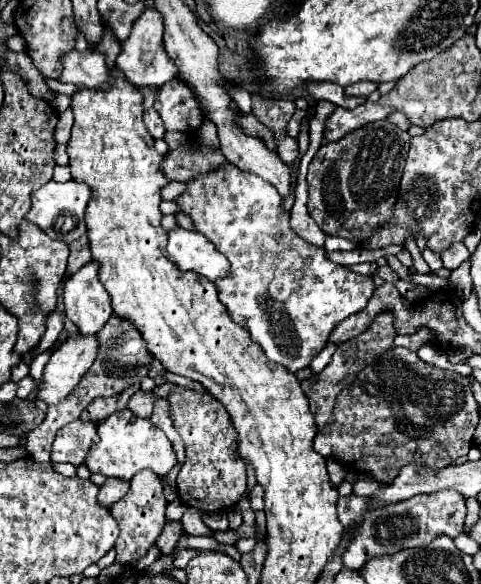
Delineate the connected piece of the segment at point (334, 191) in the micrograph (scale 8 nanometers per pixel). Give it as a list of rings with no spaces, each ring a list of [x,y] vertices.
[[[389,121],[367,123],[353,133],[345,135],[339,143],[327,143],[323,151],[317,151],[313,161],[309,163],[307,183],[309,183],[309,215],[315,223],[329,235],[337,235],[341,229],[353,231],[353,237],[347,237],[355,243],[365,241],[371,235],[371,229],[379,225],[379,221],[387,221],[391,217],[391,205],[395,203],[395,193],[399,189],[399,181],[403,175],[403,161],[407,159],[409,135]]]

